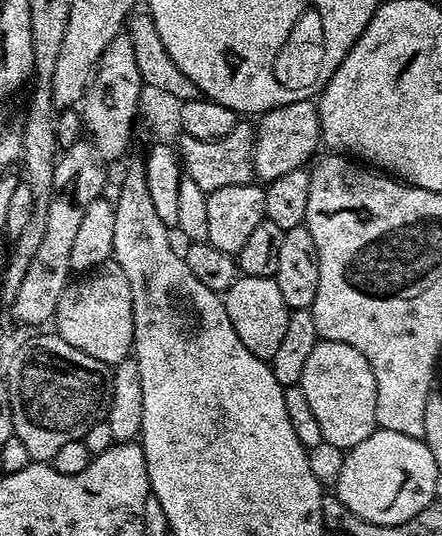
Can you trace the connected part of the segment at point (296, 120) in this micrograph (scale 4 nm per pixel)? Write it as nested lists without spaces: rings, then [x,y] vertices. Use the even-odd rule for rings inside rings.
[[[312,99],[297,100],[267,111],[258,119],[255,132],[255,178],[264,183],[285,176],[285,172],[304,169],[321,146],[321,120]],[[316,149],[316,150],[315,150]],[[263,178],[263,179],[261,179]]]

